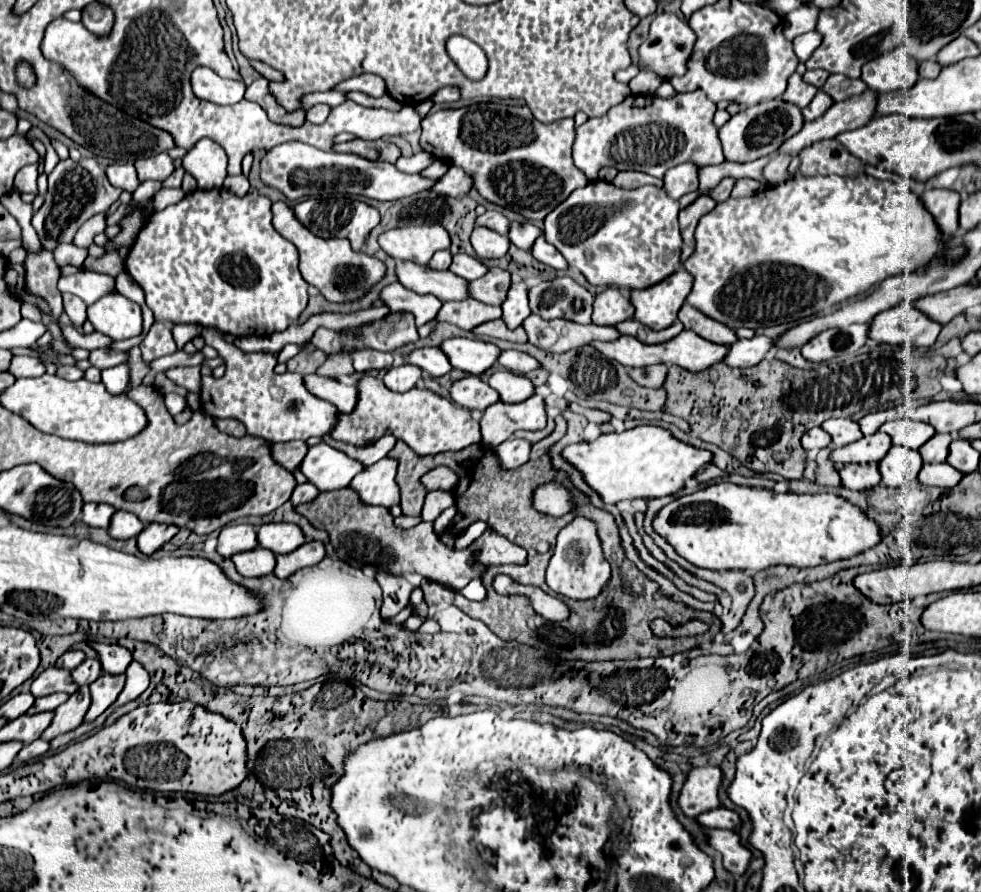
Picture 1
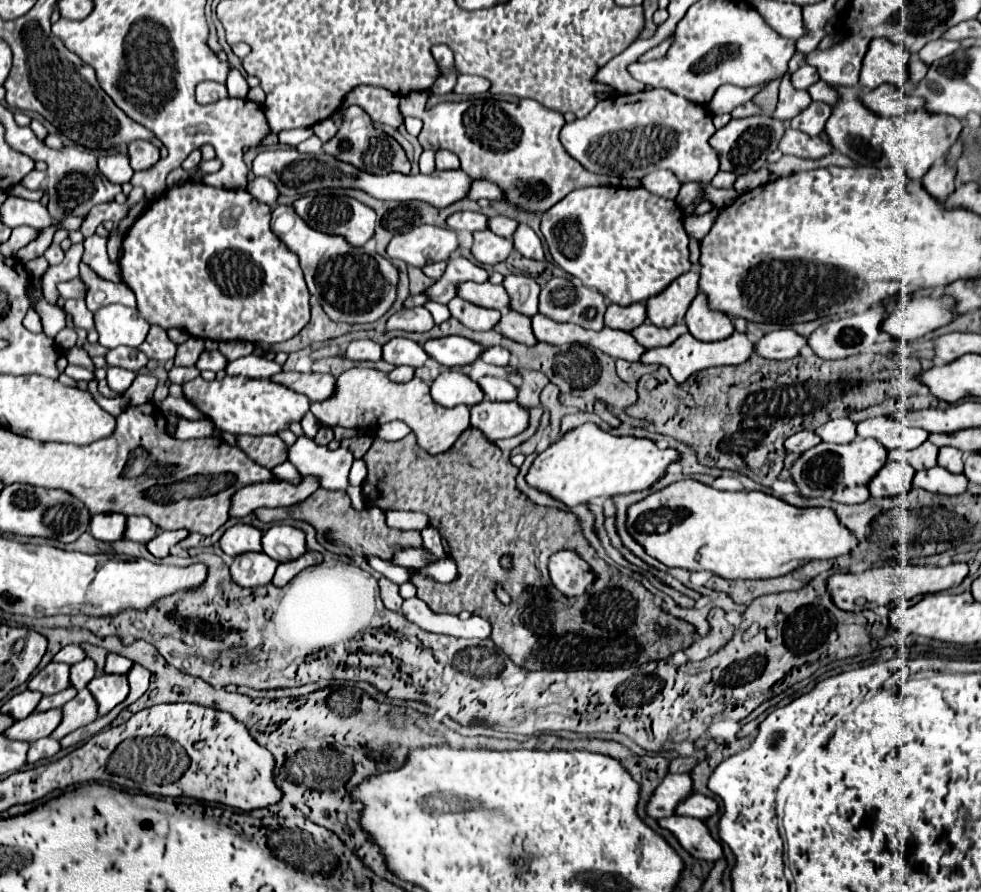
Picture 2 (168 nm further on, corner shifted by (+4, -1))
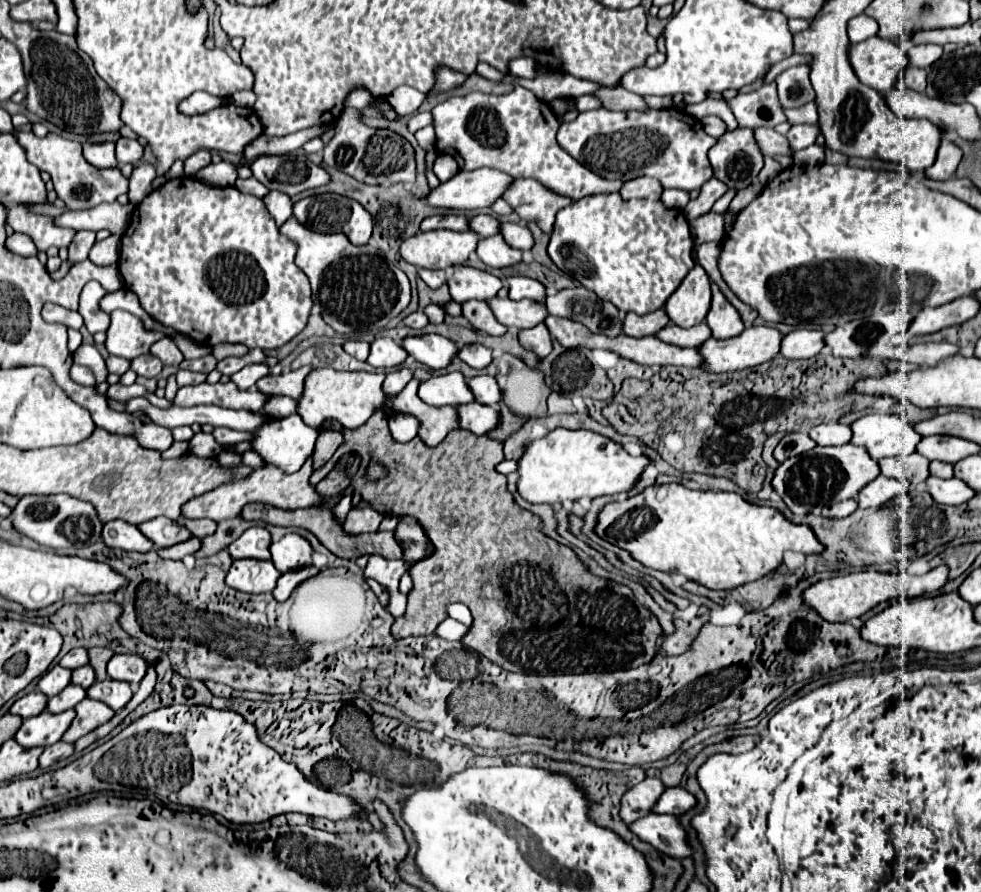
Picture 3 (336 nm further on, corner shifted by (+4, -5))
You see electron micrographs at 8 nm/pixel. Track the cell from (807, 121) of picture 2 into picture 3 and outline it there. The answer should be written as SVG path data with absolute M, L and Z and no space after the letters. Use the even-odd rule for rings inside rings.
M813 123L813 125L793 125L787 133L787 139L789 139L789 145L795 151L799 151L799 149L813 145L819 133L821 133L821 129L819 129L817 123Z

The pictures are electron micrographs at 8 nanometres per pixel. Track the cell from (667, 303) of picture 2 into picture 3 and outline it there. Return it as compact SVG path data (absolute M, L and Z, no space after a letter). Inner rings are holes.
M695 265L681 281L677 291L667 299L665 313L669 323L679 327L693 327L701 323L711 303L711 281L701 265Z

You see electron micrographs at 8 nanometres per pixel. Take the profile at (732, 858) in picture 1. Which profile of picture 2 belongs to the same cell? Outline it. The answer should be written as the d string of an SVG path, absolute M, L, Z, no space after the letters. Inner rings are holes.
M673 815L673 817L657 819L657 823L661 829L667 829L671 835L675 835L679 845L695 859L705 859L713 863L723 857L723 849L719 841L711 837L707 825L701 819Z

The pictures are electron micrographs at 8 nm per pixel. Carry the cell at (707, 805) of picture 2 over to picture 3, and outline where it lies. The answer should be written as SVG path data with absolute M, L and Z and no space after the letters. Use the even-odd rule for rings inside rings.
M667 787L665 793L659 797L653 813L667 813L667 815L683 815L697 805L697 799L685 791L683 787Z

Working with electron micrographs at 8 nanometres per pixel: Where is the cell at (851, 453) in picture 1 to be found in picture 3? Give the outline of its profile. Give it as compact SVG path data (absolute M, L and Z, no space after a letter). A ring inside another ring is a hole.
M853 443L841 447L815 447L803 455L783 461L775 471L773 487L795 515L807 515L821 511L825 505L855 497L879 473L879 465L869 457L869 451Z

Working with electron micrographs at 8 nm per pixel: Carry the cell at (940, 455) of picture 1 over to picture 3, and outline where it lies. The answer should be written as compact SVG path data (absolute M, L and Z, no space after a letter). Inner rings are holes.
M911 453L905 457L891 457L877 461L881 467L881 475L895 477L905 483L921 483L929 477L929 459L919 453Z

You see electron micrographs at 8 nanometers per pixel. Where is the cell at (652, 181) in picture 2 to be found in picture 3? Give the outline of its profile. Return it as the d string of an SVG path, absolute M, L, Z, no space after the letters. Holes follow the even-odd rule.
M637 177L623 183L619 193L623 199L661 199L663 185L653 177Z

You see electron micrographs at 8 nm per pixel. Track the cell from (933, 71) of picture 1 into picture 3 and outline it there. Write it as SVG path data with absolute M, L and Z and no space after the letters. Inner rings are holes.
M909 65L903 73L903 79L905 79L905 85L913 91L925 91L927 87L927 73L925 69L917 69L913 65Z

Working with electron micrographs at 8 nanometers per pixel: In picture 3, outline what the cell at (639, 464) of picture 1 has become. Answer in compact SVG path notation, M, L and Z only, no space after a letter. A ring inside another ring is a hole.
M555 429L547 437L537 439L525 447L519 459L517 491L529 503L563 503L581 497L601 497L615 493L629 493L639 481L641 473L651 461L645 455L633 457L619 443L587 429Z

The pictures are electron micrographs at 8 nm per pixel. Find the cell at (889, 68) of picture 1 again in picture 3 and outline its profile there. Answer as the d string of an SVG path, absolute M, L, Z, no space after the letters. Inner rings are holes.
M879 37L851 45L849 61L859 81L879 93L889 93L909 65L909 57L899 45Z

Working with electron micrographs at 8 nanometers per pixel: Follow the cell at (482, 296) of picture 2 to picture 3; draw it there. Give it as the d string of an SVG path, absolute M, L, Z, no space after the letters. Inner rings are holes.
M491 297L487 305L493 309L493 315L497 317L499 323L515 329L527 329L537 323L541 323L547 315L545 305L539 305L529 299L521 301L511 301L511 299L501 299L501 297Z

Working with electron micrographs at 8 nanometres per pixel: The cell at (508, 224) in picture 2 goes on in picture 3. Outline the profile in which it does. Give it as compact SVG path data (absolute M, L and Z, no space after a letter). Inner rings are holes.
M477 215L471 219L471 229L479 235L479 237L491 237L501 233L501 223L493 217L493 215Z

